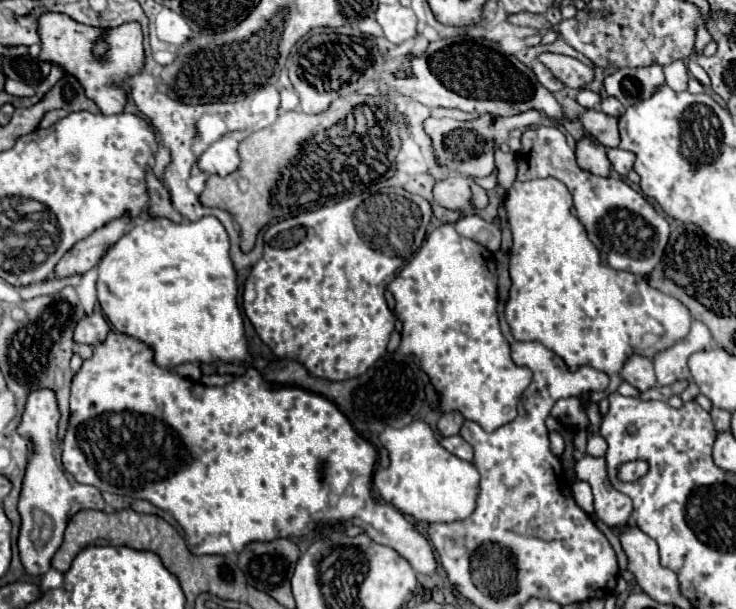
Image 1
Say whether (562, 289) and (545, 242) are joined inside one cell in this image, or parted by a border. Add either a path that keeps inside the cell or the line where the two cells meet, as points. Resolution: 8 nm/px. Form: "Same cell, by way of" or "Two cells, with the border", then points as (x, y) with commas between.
Same cell, by way of (550, 277), (552, 264)

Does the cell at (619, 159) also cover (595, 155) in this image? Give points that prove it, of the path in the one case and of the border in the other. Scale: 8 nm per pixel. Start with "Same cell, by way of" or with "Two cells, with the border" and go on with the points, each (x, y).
Two cells, with the border (607, 148), (606, 157), (608, 157), (609, 162), (612, 164), (614, 173)

